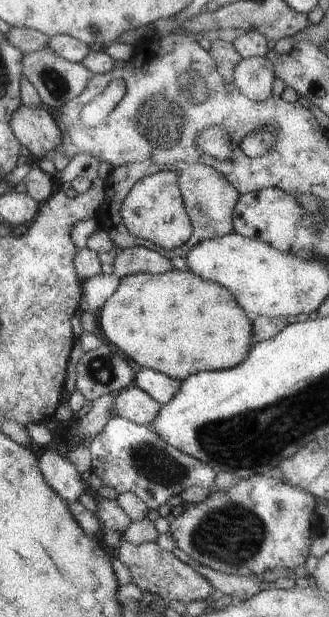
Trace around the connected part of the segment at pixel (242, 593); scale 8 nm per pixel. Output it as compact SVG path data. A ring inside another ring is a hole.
M176 547L171 550L171 553L197 572L202 578L205 578L209 585L212 587L214 594L217 598L223 601L245 601L252 598L258 591L271 587L271 583L262 581L262 574L250 575L243 577L227 573L219 573L197 562L191 561L181 550Z

